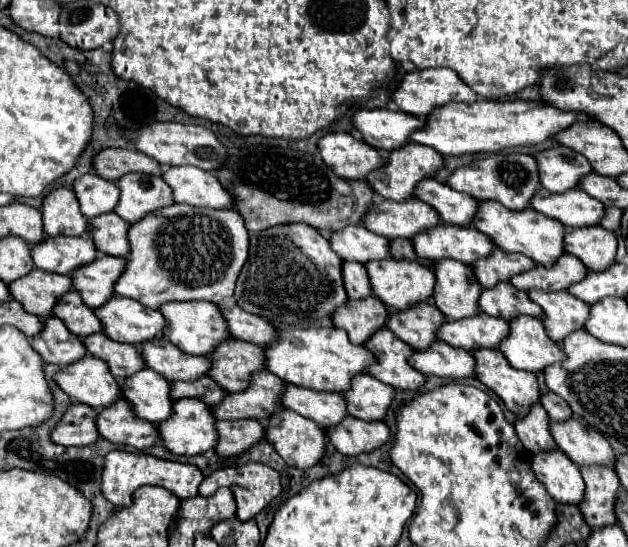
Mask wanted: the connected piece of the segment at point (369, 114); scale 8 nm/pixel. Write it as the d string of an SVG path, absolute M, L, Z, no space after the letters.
M360 108L352 116L352 126L370 146L390 152L406 144L410 134L420 130L424 122L394 108Z

